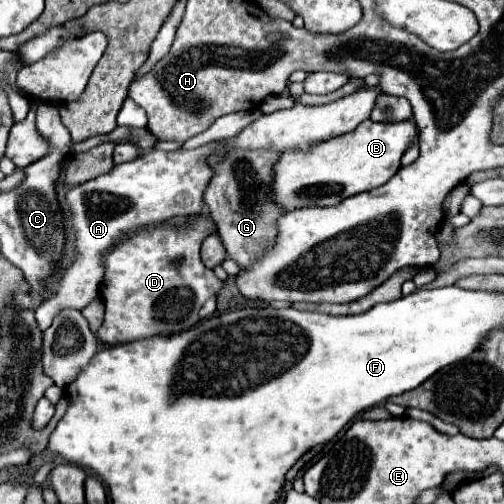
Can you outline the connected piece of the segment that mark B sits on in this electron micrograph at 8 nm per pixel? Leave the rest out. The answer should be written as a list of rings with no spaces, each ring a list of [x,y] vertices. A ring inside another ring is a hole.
[[[365,120],[353,132],[317,142],[309,150],[287,150],[273,164],[271,200],[291,212],[309,206],[333,206],[353,194],[377,188],[399,170],[401,154],[415,138],[415,122],[379,124]]]

